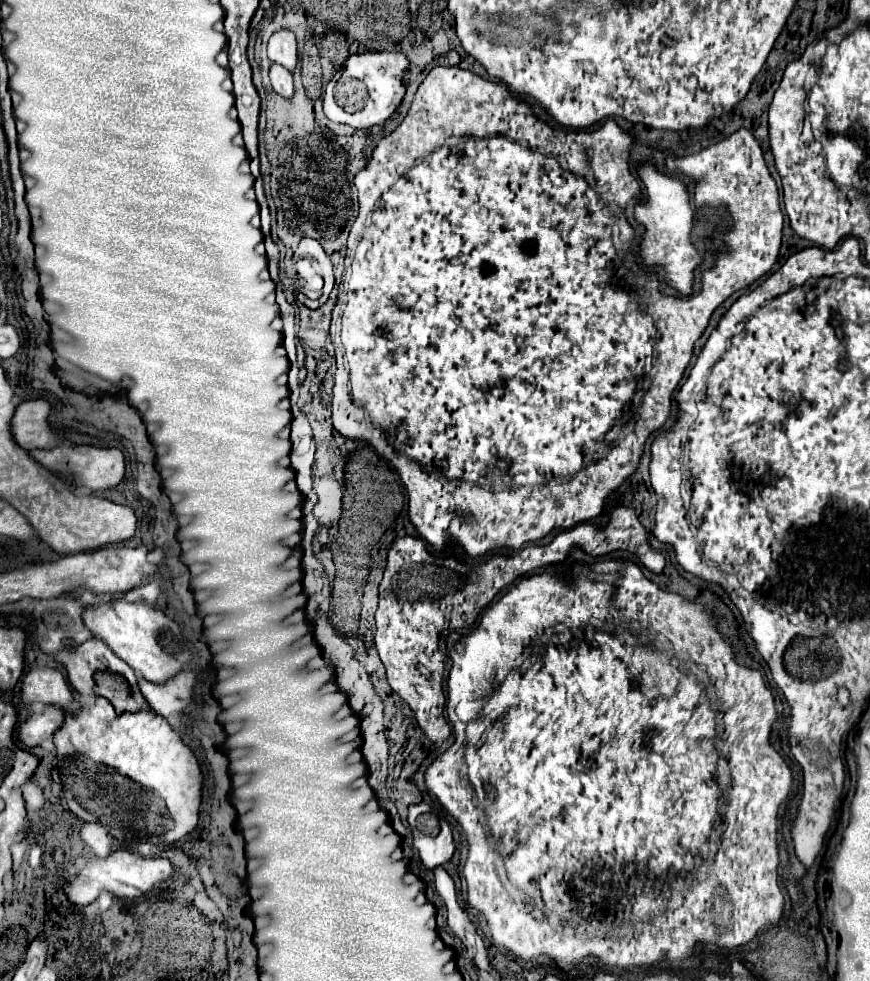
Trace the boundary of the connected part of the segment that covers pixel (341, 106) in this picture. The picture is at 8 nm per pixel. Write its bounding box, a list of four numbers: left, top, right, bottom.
[323,51,409,129]

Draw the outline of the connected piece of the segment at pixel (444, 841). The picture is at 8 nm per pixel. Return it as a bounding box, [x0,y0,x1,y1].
[413,819,455,871]

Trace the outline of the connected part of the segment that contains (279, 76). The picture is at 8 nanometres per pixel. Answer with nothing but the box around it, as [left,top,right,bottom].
[269,63,293,99]

